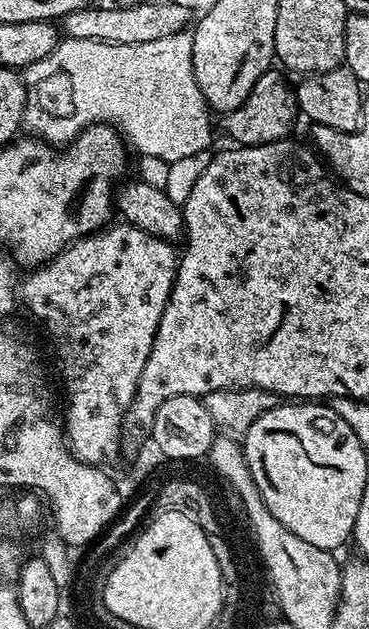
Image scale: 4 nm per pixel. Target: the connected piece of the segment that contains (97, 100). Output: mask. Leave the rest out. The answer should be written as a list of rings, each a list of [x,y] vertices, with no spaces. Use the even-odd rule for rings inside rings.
[[[185,31],[166,39],[154,39],[150,43],[137,45],[115,45],[69,37],[61,40],[56,50],[46,55],[46,59],[38,59],[38,63],[30,63],[25,67],[22,76],[26,87],[23,128],[53,147],[67,145],[91,125],[114,125],[129,142],[141,141],[149,145],[150,156],[165,159],[196,153],[202,146],[210,146],[208,144],[212,141],[212,129],[208,126],[210,110],[194,79],[191,32]],[[191,133],[193,139],[201,143],[184,138]]]

